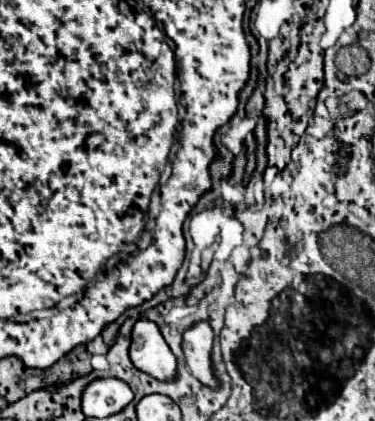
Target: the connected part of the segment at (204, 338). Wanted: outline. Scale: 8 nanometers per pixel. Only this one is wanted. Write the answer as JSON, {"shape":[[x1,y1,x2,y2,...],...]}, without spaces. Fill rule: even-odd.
{"shape":[[197,322,193,328,185,330,183,352,185,352,185,360,191,374,203,386,217,388,219,380,215,378,215,372,213,372,211,350,213,350,213,330,207,322]]}

